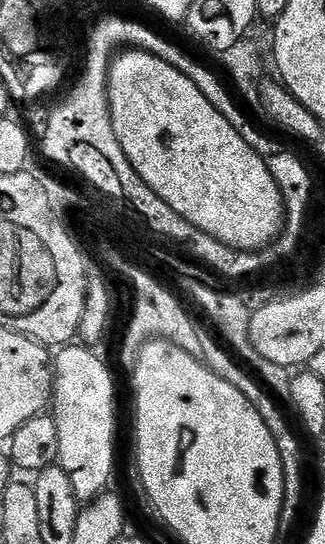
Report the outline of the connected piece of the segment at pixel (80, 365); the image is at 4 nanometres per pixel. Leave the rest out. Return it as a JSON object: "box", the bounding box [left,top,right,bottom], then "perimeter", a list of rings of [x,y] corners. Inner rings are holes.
{"box":[50,342,116,502],"perimeter":[[[73,342],[59,349],[60,353],[54,356],[54,383],[52,386],[52,403],[50,405],[50,415],[52,421],[58,426],[58,454],[60,459],[58,466],[70,478],[70,486],[74,486],[74,494],[81,502],[92,502],[104,495],[108,484],[112,480],[112,467],[116,464],[116,384],[112,381],[112,372],[95,356],[91,347],[80,342]]]}

